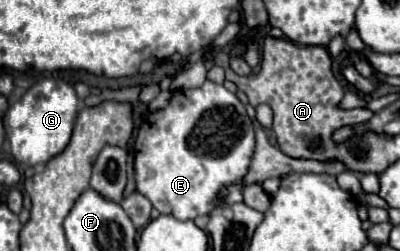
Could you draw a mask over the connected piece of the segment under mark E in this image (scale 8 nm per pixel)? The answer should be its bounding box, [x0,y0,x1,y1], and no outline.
[135,80,255,220]

